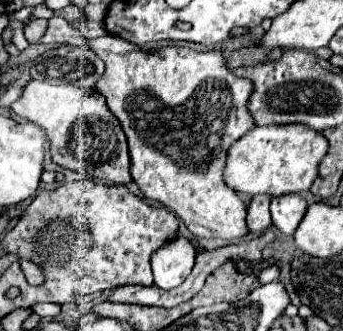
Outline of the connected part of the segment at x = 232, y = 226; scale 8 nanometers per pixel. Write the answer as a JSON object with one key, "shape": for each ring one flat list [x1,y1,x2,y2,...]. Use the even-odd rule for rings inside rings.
{"shape":[[52,17,48,21,48,29,40,37,40,43,82,45,96,51,96,55,100,55,106,63,106,71,102,79,98,79,96,91,106,97,110,111,118,117,128,137,132,177,146,199,164,203,164,207,174,211,196,237,220,237,230,241,248,235,246,205,234,191,230,191,230,187,222,183,222,163,226,163,226,147,254,127,254,119,250,119,250,111,246,111,246,99,250,97,252,87,248,79,232,75,222,51,192,51,188,47,142,51,134,43,114,35,86,39,62,17]]}

